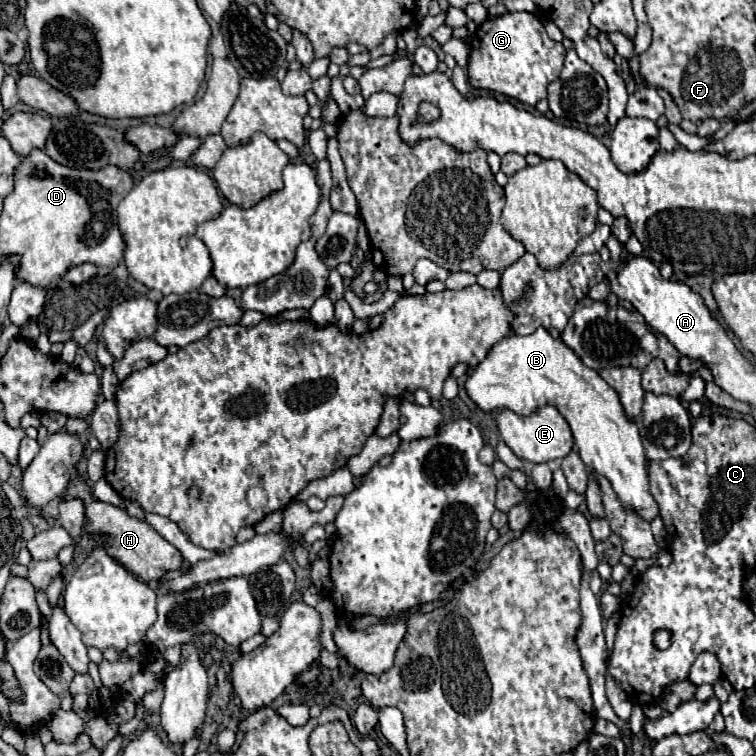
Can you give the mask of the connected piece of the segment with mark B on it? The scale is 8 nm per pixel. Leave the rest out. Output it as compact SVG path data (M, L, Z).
M537 328L531 336L509 334L499 344L493 344L491 352L469 372L465 390L483 412L507 408L529 416L545 404L555 406L573 430L579 458L611 482L621 506L647 522L659 514L659 506L649 490L647 458L637 422L625 414L619 394L599 372L587 368L573 348L555 340L545 328Z

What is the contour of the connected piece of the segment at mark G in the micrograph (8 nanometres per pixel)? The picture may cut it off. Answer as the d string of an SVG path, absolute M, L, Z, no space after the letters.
M505 12L501 16L487 18L473 32L469 46L471 86L497 90L529 106L535 106L547 96L547 84L559 78L567 54L563 44L551 40L539 18L529 12Z

